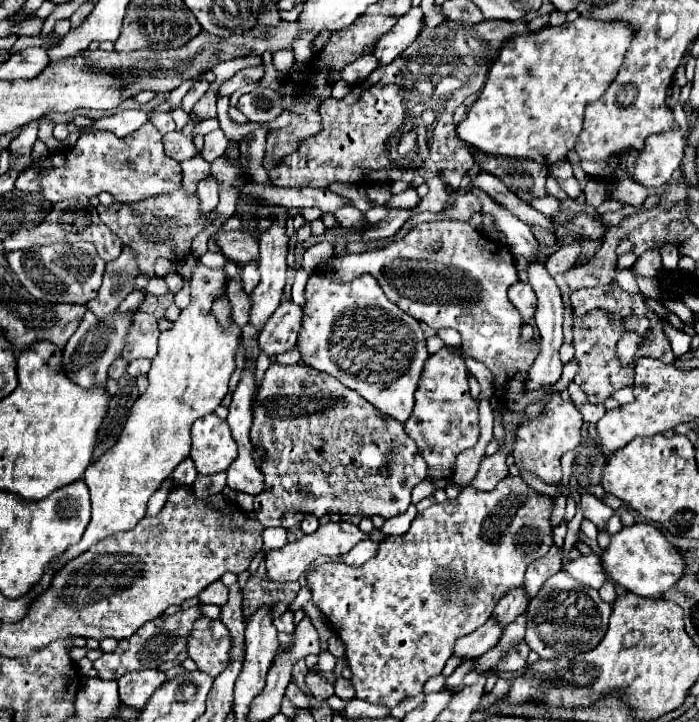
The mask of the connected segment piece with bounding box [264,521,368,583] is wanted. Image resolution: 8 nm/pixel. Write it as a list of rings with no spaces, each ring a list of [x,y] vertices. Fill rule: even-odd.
[[[338,521],[338,523],[326,523],[326,525],[320,525],[316,533],[312,535],[304,535],[302,539],[296,539],[292,543],[286,543],[282,549],[276,549],[276,551],[268,551],[266,553],[266,571],[268,571],[268,577],[272,581],[296,581],[304,571],[306,567],[318,559],[318,557],[338,557],[342,553],[348,553],[358,541],[362,541],[368,538],[368,534],[362,533],[358,529],[358,525],[354,523],[348,523],[348,521]]]

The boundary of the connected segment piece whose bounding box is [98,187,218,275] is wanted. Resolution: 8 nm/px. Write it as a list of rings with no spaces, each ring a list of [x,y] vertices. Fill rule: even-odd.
[[[178,187],[170,195],[164,193],[164,195],[148,197],[148,199],[136,201],[136,203],[118,203],[116,201],[108,207],[98,205],[98,213],[100,213],[100,219],[122,239],[122,243],[130,245],[136,251],[140,273],[146,273],[146,275],[152,275],[154,261],[158,257],[166,257],[172,263],[186,261],[192,253],[192,249],[190,249],[192,239],[200,231],[204,231],[206,227],[210,227],[218,221],[216,213],[204,215],[200,211],[198,193],[188,195],[184,187]]]

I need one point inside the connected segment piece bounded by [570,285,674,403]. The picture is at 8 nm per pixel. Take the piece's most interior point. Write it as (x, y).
(600, 313)

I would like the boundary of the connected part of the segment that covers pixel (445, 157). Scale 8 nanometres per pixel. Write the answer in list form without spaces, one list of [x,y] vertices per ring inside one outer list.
[[[444,21],[438,27],[424,27],[416,41],[404,49],[404,53],[400,53],[390,65],[372,71],[370,77],[354,85],[344,99],[328,97],[320,103],[320,133],[300,141],[294,153],[286,155],[274,169],[268,169],[272,185],[286,189],[328,187],[336,181],[372,185],[378,181],[390,181],[394,169],[424,169],[442,173],[448,185],[458,189],[464,173],[476,165],[476,157],[474,149],[460,141],[452,115],[468,95],[478,93],[484,87],[488,69],[500,53],[500,23],[502,21],[484,21],[478,25],[464,25],[456,21]]]

